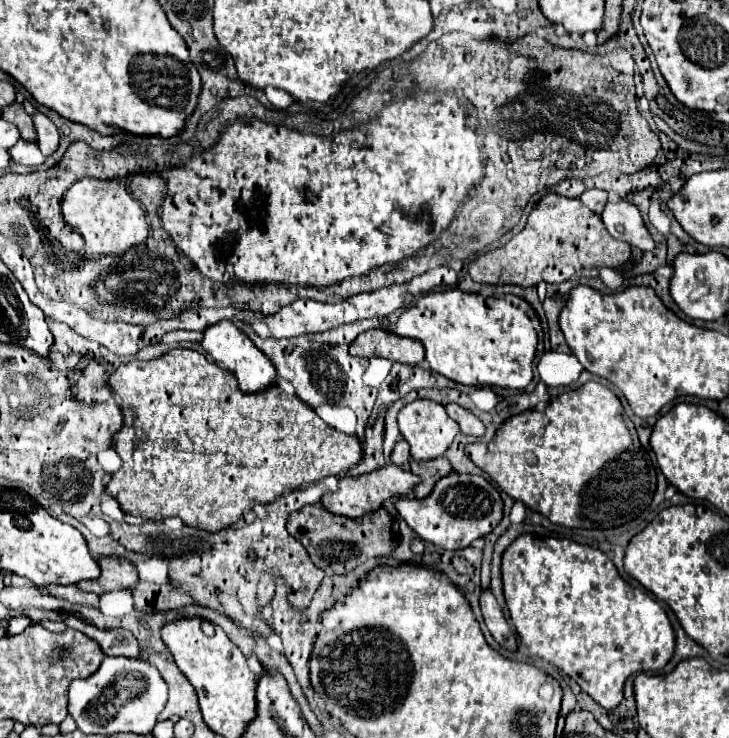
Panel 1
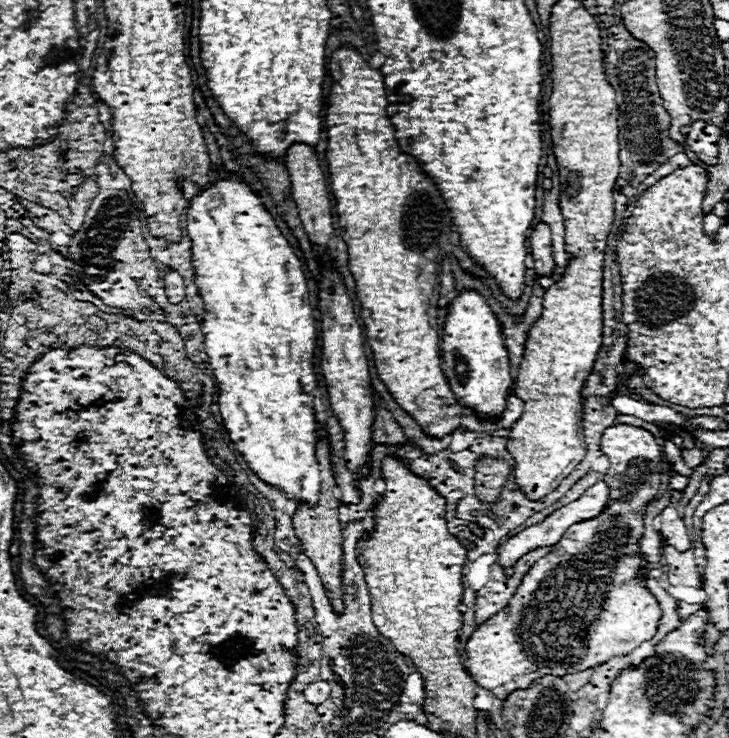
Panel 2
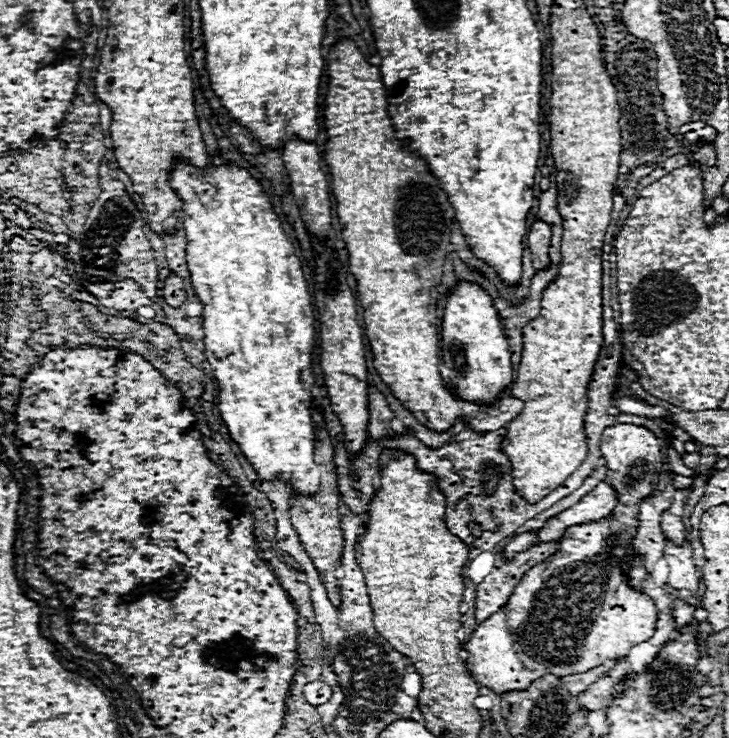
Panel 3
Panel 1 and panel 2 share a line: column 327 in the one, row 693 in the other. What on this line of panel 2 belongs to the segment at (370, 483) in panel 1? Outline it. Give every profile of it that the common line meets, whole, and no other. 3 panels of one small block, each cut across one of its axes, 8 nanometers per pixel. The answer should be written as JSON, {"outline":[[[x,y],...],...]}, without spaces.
{"outline":[[[616,424],[606,428],[600,450],[608,456],[610,470],[616,472],[606,474],[604,478],[612,492],[610,498],[616,504],[626,506],[610,506],[602,516],[570,526],[562,540],[554,544],[554,552],[538,560],[538,564],[526,572],[510,604],[482,622],[464,646],[468,656],[464,666],[474,682],[488,688],[502,700],[514,690],[528,688],[534,680],[546,674],[566,676],[604,664],[614,656],[626,656],[656,634],[662,610],[656,598],[644,586],[640,586],[642,580],[636,578],[636,570],[642,568],[648,578],[644,558],[638,550],[638,538],[642,534],[644,504],[658,494],[654,478],[658,478],[656,474],[662,472],[662,450],[648,430],[630,424]]]}

